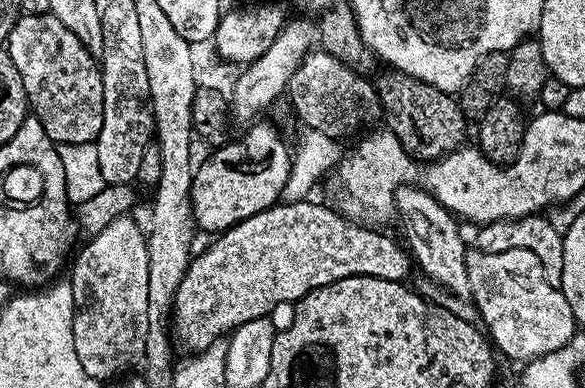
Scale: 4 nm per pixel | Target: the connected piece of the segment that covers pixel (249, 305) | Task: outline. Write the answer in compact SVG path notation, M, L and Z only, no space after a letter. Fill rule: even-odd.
M298 198L278 202L264 212L251 214L251 218L232 224L220 233L214 239L217 241L206 252L198 251L190 259L189 268L183 274L183 282L179 282L179 290L173 299L171 313L172 339L180 347L182 344L186 353L205 352L226 334L232 334L239 326L243 326L243 322L269 316L280 304L296 305L311 290L331 282L352 276L399 281L406 279L409 264L411 268L411 256L400 243L397 245L376 227L358 224L342 216L340 211L333 209L332 212L327 205L312 204L311 201L309 198Z

